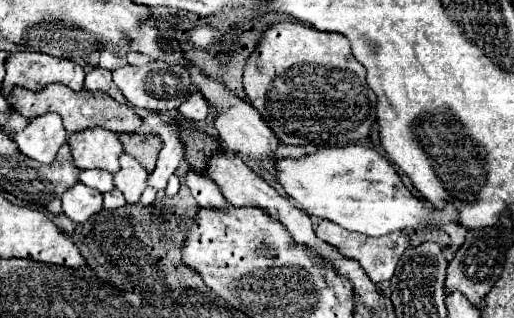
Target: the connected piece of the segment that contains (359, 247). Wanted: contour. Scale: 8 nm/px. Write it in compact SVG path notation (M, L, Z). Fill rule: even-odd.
M323 219L317 227L317 237L323 239L325 243L329 243L331 247L335 247L343 257L347 259L355 259L359 261L359 265L363 267L363 271L371 277L373 283L381 283L381 281L387 281L393 277L395 273L395 265L399 261L399 257L403 255L403 251L409 247L409 235L405 235L403 231L399 233L389 233L385 237L367 237L367 235L361 235L361 233L353 233L353 231L347 231L339 225L335 225L333 221L327 221Z

